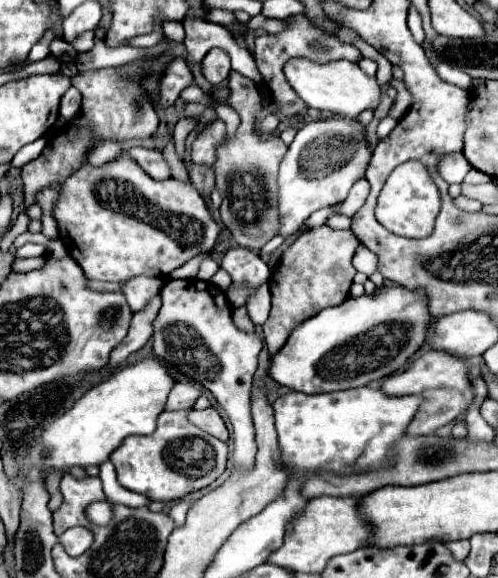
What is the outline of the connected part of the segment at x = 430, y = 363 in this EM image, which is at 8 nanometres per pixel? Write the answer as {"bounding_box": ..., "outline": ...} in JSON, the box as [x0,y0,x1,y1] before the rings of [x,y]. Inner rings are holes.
{"bounding_box":[382,352,472,436],"outline":[[[426,352],[422,358],[414,360],[404,372],[396,372],[390,378],[382,380],[382,392],[390,396],[408,396],[408,394],[420,394],[424,402],[420,404],[414,420],[406,428],[406,436],[426,436],[438,430],[440,426],[456,420],[472,398],[472,386],[466,378],[468,362],[460,358],[450,358],[450,354],[438,354],[438,352]]]}

